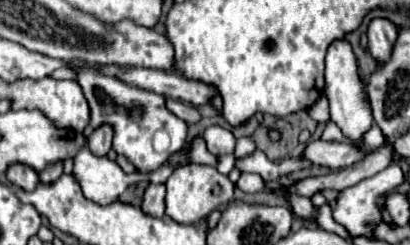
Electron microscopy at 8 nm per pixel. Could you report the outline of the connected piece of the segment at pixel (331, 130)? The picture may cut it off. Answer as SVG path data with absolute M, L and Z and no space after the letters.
M330 121L321 136L322 140L325 141L336 141L336 142L344 142L346 141L346 137L343 135L342 131L337 127L337 125Z

